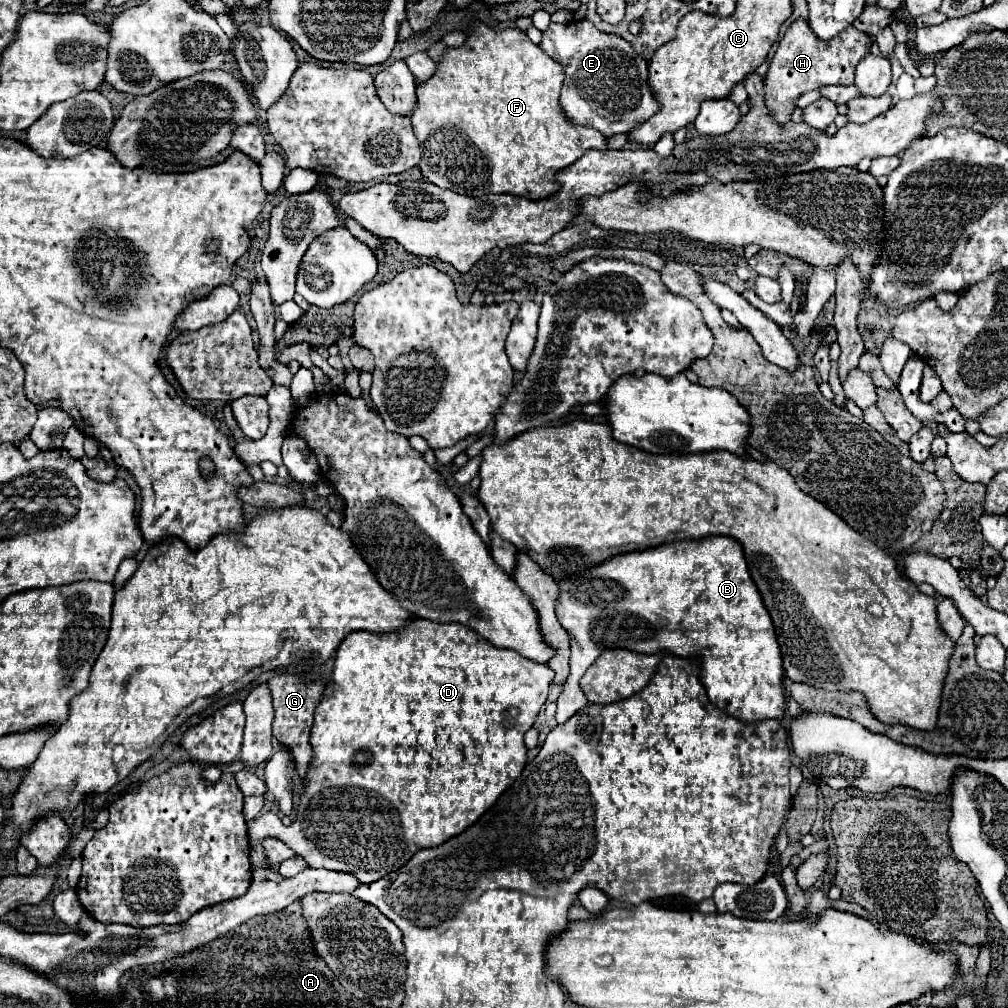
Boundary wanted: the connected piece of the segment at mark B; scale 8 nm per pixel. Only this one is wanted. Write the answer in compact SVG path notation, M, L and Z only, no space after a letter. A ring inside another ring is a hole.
M708 536L704 540L684 540L606 560L584 574L570 576L570 582L560 582L556 614L572 640L572 672L556 702L558 724L566 722L572 714L588 704L578 680L602 654L602 650L608 648L626 648L636 650L638 654L656 654L658 650L668 650L676 656L700 654L702 684L706 686L710 702L716 704L724 714L746 724L764 722L770 718L782 722L786 718L784 666L780 646L776 642L776 630L772 626L772 618L768 618L768 610L764 608L758 588L750 578L742 544L734 538Z

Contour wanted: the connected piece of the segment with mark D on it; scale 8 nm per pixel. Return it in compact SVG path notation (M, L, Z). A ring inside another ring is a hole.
M412 618L400 630L386 632L386 634L376 634L376 632L366 632L366 630L350 632L338 646L332 680L326 684L324 698L318 704L316 714L314 714L314 726L312 726L312 736L310 736L310 744L314 748L310 782L302 790L296 818L287 827L274 812L260 814L252 822L247 822L250 846L260 844L267 837L280 838L296 854L300 854L308 866L350 872L362 884L376 882L384 878L386 874L396 872L400 866L404 866L412 858L416 850L438 846L444 840L460 834L470 824L474 824L496 802L496 798L520 776L526 764L524 734L534 724L540 708L544 706L552 678L554 678L554 670L548 668L546 664L532 662L530 658L524 658L508 648L496 648L488 644L488 640L480 638L480 634L474 634L472 628L466 628L458 622L440 624L426 618Z

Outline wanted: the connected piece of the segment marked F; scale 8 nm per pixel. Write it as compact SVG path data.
M474 20L468 24L466 42L458 48L446 48L436 62L434 74L416 86L416 110L412 112L414 134L420 142L422 176L444 188L464 196L482 196L490 192L508 192L530 200L540 200L558 190L554 174L574 164L586 150L606 150L606 138L598 130L568 124L558 98L564 80L564 68L544 54L540 46L530 42L526 32L518 28L494 30Z

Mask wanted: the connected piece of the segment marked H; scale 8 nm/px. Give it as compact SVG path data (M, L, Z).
M794 20L778 44L778 50L770 60L770 68L764 76L764 104L768 114L784 126L792 120L792 112L800 94L830 84L854 84L854 68L870 52L870 46L870 36L852 26L832 40L820 40L816 34L812 34L808 20Z

